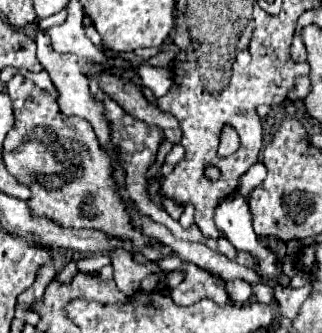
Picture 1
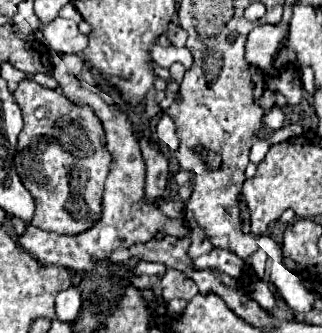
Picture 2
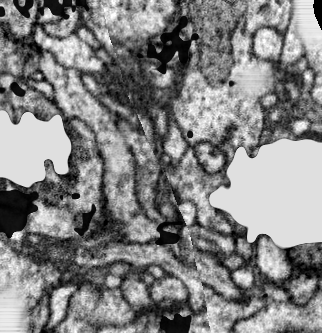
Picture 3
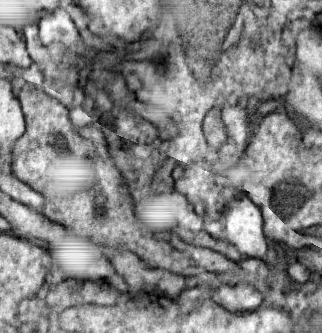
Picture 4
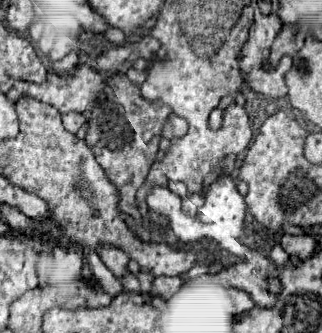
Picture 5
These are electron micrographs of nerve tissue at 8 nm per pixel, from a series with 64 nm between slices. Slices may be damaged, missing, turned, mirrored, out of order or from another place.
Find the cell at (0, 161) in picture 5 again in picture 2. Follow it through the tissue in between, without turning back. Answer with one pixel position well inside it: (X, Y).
(63, 145)

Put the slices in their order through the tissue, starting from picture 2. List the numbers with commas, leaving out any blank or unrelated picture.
2, 3, 1, 4, 5

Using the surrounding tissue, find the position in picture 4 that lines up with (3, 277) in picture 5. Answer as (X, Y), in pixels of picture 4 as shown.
(9, 275)

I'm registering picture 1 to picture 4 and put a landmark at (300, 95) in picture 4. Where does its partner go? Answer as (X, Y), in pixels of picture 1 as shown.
(311, 101)

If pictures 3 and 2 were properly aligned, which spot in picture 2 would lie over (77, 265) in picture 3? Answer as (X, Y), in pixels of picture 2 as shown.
(83, 263)

